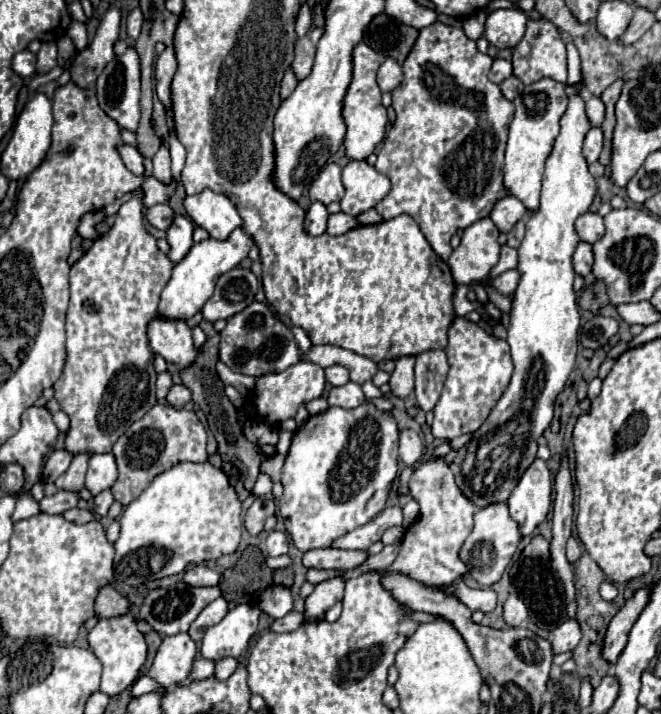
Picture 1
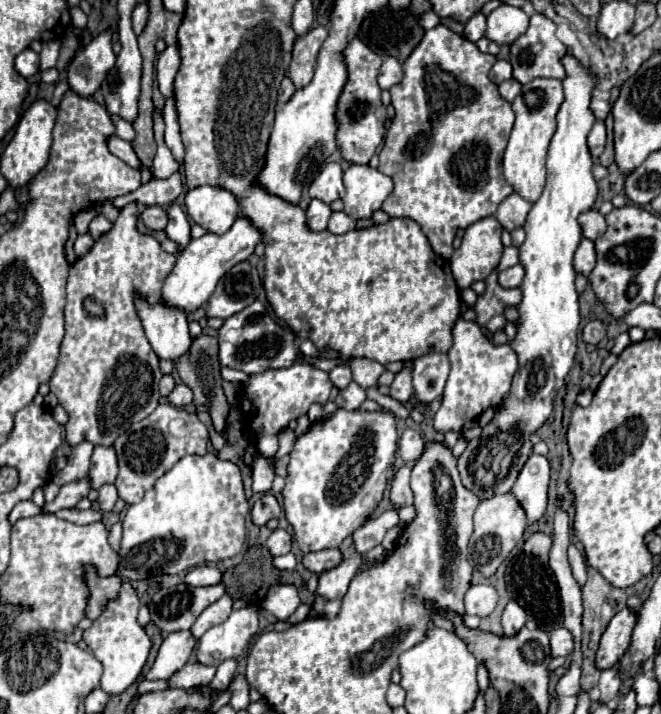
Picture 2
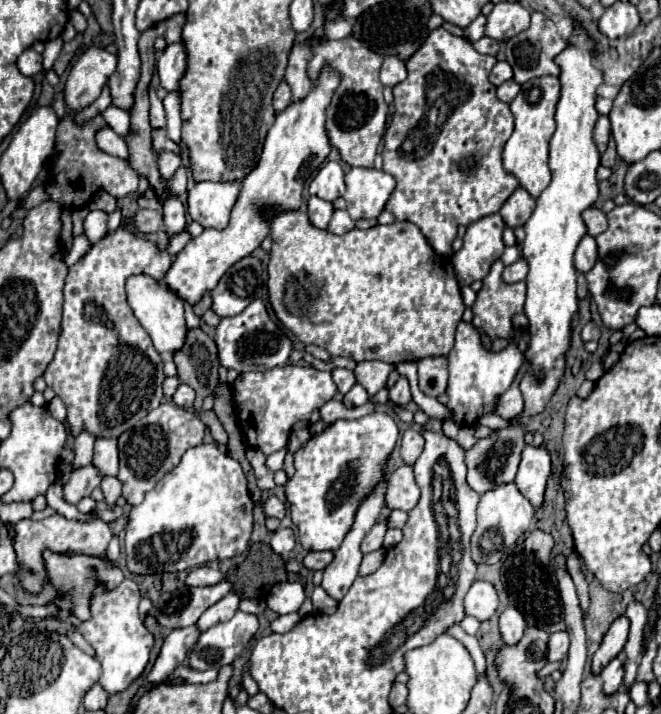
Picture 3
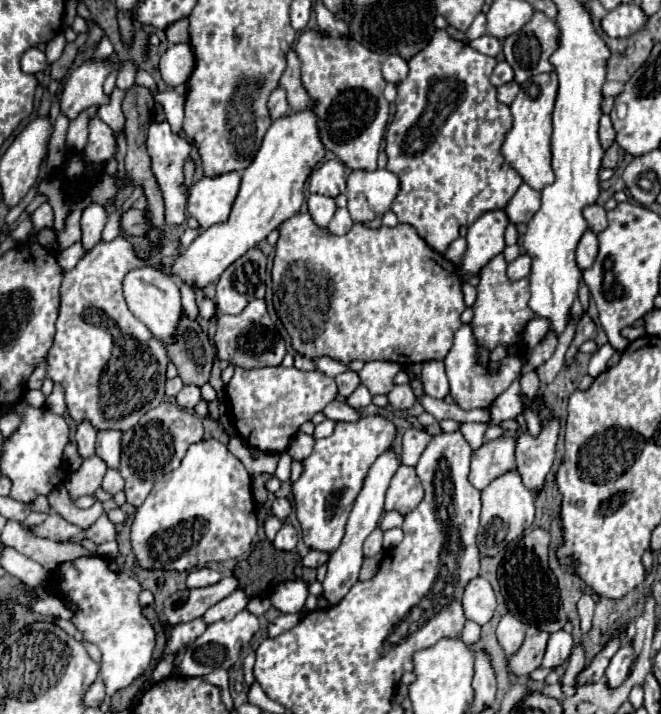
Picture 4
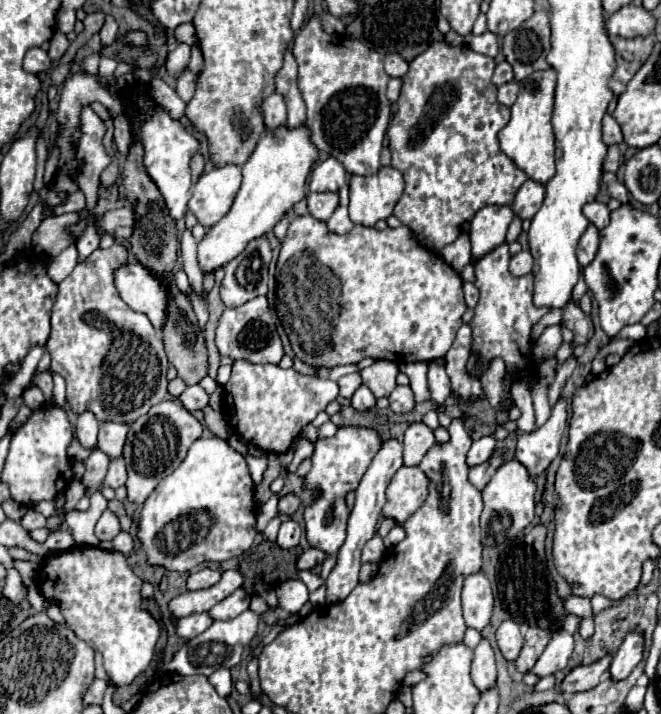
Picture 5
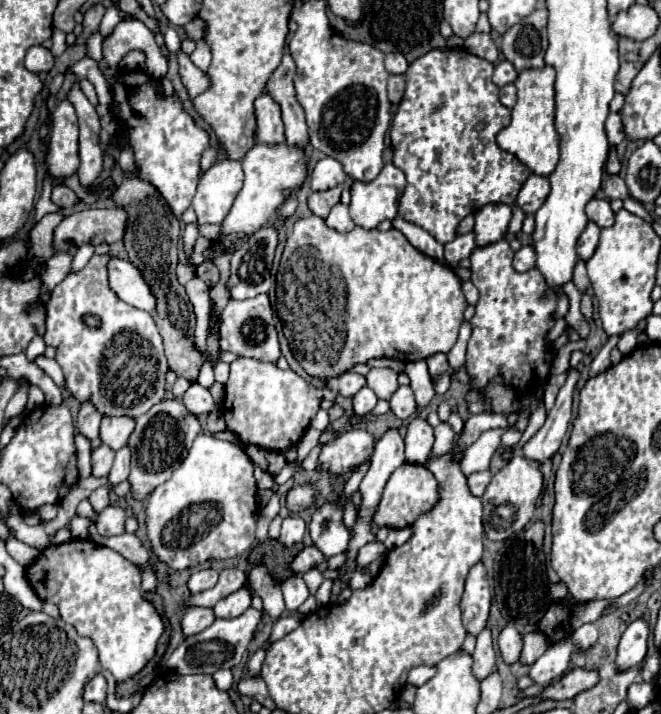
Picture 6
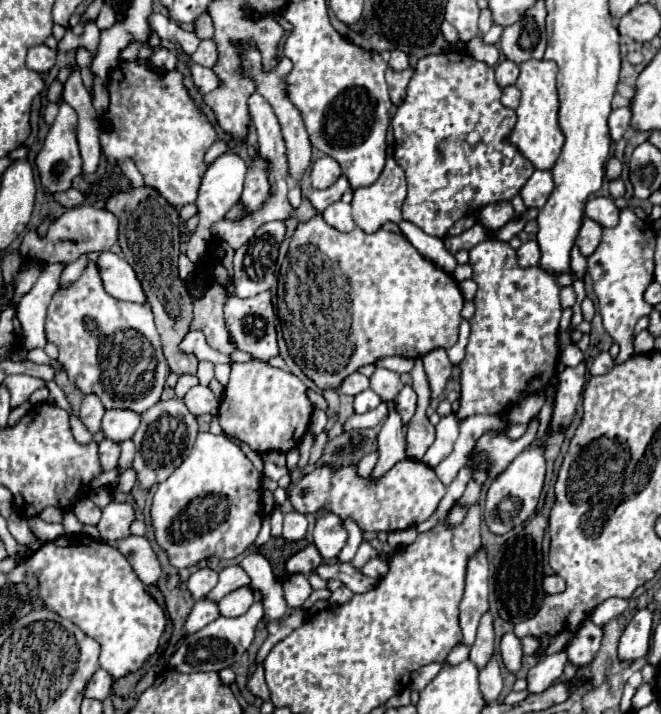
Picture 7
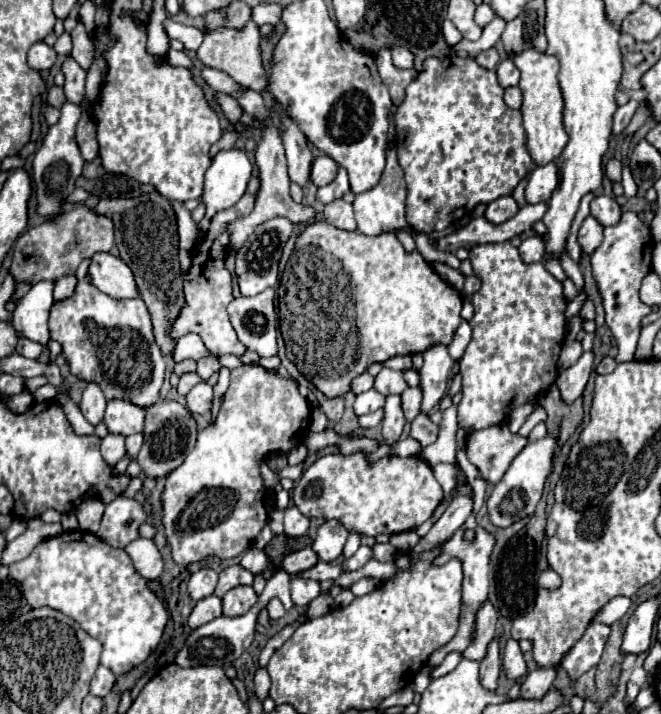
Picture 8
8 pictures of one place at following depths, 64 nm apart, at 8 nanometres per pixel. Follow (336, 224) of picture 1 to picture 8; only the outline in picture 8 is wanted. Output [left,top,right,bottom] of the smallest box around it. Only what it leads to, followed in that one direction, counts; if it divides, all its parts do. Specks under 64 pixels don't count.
[324,200,356,230]

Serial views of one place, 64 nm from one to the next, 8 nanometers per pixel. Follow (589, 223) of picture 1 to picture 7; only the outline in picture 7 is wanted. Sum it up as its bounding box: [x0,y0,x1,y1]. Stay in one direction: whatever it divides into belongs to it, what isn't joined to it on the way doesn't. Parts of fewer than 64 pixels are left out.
[586,198,620,226]

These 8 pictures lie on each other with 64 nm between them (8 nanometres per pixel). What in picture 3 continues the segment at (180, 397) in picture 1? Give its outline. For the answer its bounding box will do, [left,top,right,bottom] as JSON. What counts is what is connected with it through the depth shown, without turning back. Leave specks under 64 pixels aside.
[172,384,194,408]

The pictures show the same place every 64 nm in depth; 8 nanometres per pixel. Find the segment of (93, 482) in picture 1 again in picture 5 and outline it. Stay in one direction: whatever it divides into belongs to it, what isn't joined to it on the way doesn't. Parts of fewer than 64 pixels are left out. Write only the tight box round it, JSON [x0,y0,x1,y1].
[98,422,128,460]

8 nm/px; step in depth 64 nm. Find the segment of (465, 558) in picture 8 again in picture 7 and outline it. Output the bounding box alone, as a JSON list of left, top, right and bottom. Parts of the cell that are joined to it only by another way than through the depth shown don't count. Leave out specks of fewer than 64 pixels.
[459,550,490,644]

